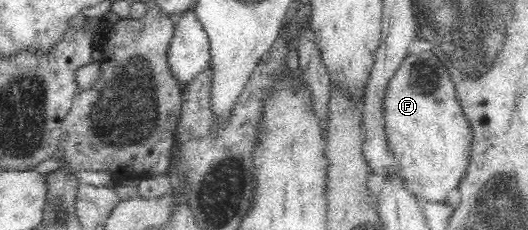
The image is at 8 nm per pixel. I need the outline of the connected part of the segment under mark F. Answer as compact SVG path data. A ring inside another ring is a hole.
M431 49L426 51L411 50L401 62L394 78L389 82L384 108L387 140L391 146L391 152L399 162L400 175L422 203L446 202L448 193L458 187L459 182L467 173L475 139L473 128L471 128L459 103L450 73Z

